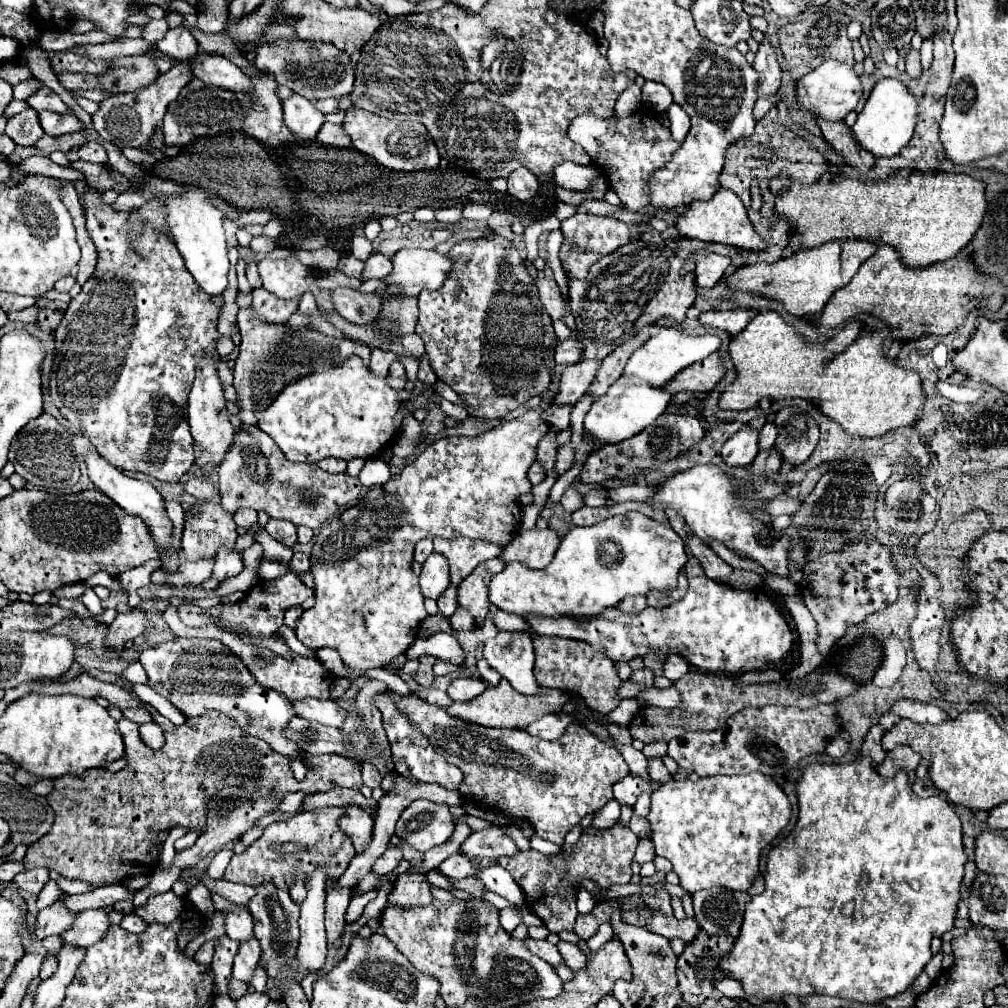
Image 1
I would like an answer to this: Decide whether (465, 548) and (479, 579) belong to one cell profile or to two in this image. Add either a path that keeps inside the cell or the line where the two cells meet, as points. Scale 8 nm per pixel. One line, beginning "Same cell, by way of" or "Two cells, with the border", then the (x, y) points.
Two cells, with the border (458, 586), (459, 583), (463, 582), (463, 579), (467, 578), (467, 575), (470, 575), (475, 570), (475, 567), (479, 566), (479, 563), (499, 557)

